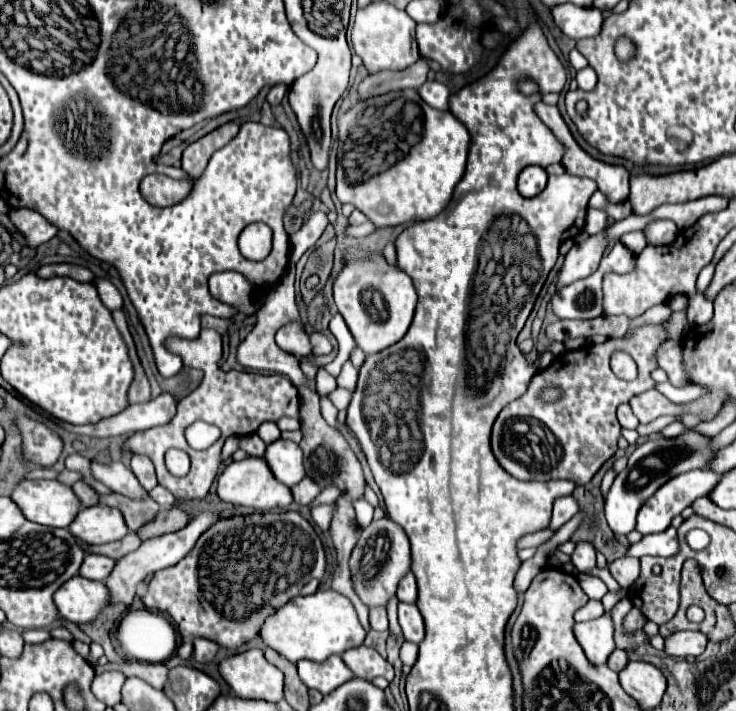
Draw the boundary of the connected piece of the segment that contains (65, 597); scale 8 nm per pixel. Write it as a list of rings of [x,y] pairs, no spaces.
[[[73,576],[55,594],[53,602],[59,614],[75,624],[91,622],[107,606],[109,590],[103,582]]]

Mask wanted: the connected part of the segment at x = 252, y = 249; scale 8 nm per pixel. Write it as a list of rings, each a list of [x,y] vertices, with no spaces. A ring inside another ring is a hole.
[[[249,224],[239,236],[239,250],[249,260],[263,260],[271,252],[271,228],[267,224]]]

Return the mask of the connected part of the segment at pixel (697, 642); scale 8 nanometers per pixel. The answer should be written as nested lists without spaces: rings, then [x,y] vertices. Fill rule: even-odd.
[[[675,632],[673,636],[665,638],[665,654],[675,658],[685,656],[699,656],[707,646],[707,636],[703,632]]]

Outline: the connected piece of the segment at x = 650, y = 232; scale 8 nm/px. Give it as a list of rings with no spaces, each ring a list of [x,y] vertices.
[[[655,220],[645,228],[649,244],[669,244],[677,236],[677,226],[671,220]]]

